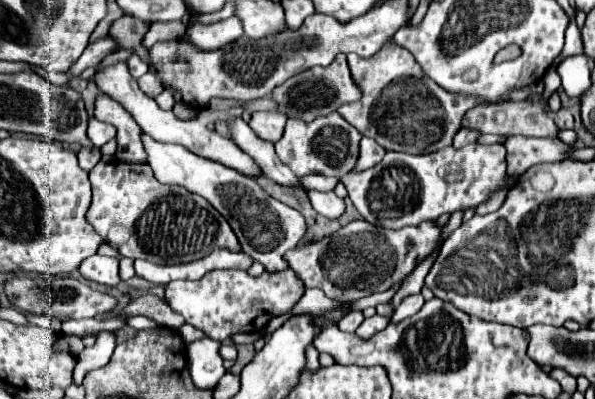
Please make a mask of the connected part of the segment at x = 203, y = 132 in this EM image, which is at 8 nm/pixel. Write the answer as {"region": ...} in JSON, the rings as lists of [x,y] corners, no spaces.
{"region":[[[119,61],[119,63],[115,63],[115,65],[101,65],[101,67],[97,67],[93,81],[95,81],[95,85],[99,87],[99,91],[103,91],[105,95],[109,95],[109,97],[115,99],[117,103],[121,103],[121,105],[125,107],[125,111],[129,111],[131,117],[137,121],[137,125],[139,125],[147,135],[151,135],[153,139],[157,139],[157,141],[161,141],[161,143],[177,143],[177,145],[183,145],[183,147],[189,149],[191,153],[195,153],[195,155],[199,155],[199,157],[205,157],[205,159],[213,159],[213,161],[221,163],[221,165],[225,165],[225,167],[229,167],[229,169],[235,169],[237,173],[241,173],[241,175],[245,175],[245,177],[253,177],[253,179],[263,177],[263,171],[255,165],[255,161],[253,161],[245,151],[241,151],[231,139],[225,139],[225,137],[221,137],[217,131],[211,131],[211,129],[207,127],[209,123],[213,123],[217,120],[228,121],[241,117],[244,112],[242,107],[234,107],[223,111],[201,109],[199,115],[193,117],[193,119],[187,119],[187,121],[185,121],[185,119],[179,119],[179,117],[175,117],[173,111],[163,111],[163,109],[155,103],[155,99],[147,97],[147,95],[139,89],[139,85],[137,85],[137,81],[131,77],[129,67],[127,67],[125,61]]]}

